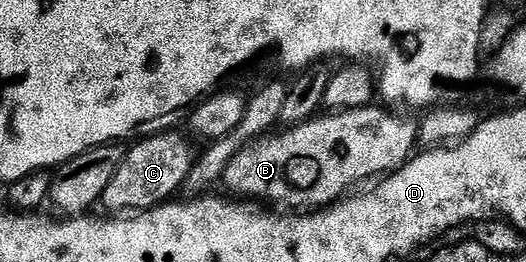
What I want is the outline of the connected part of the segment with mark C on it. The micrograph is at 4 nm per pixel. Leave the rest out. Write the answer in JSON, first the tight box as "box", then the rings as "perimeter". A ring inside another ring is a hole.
{"box":[101,128,196,212],"perimeter":[[[171,128],[160,134],[152,134],[143,137],[134,147],[126,150],[124,160],[120,164],[120,168],[116,168],[116,176],[112,176],[112,184],[108,184],[108,188],[104,188],[104,196],[101,200],[103,207],[107,206],[110,212],[141,212],[144,210],[153,210],[156,206],[161,206],[167,200],[173,199],[174,194],[180,191],[186,185],[186,177],[192,172],[196,161],[196,150],[194,154],[195,143],[191,141],[185,133],[177,134],[177,129]]]}

